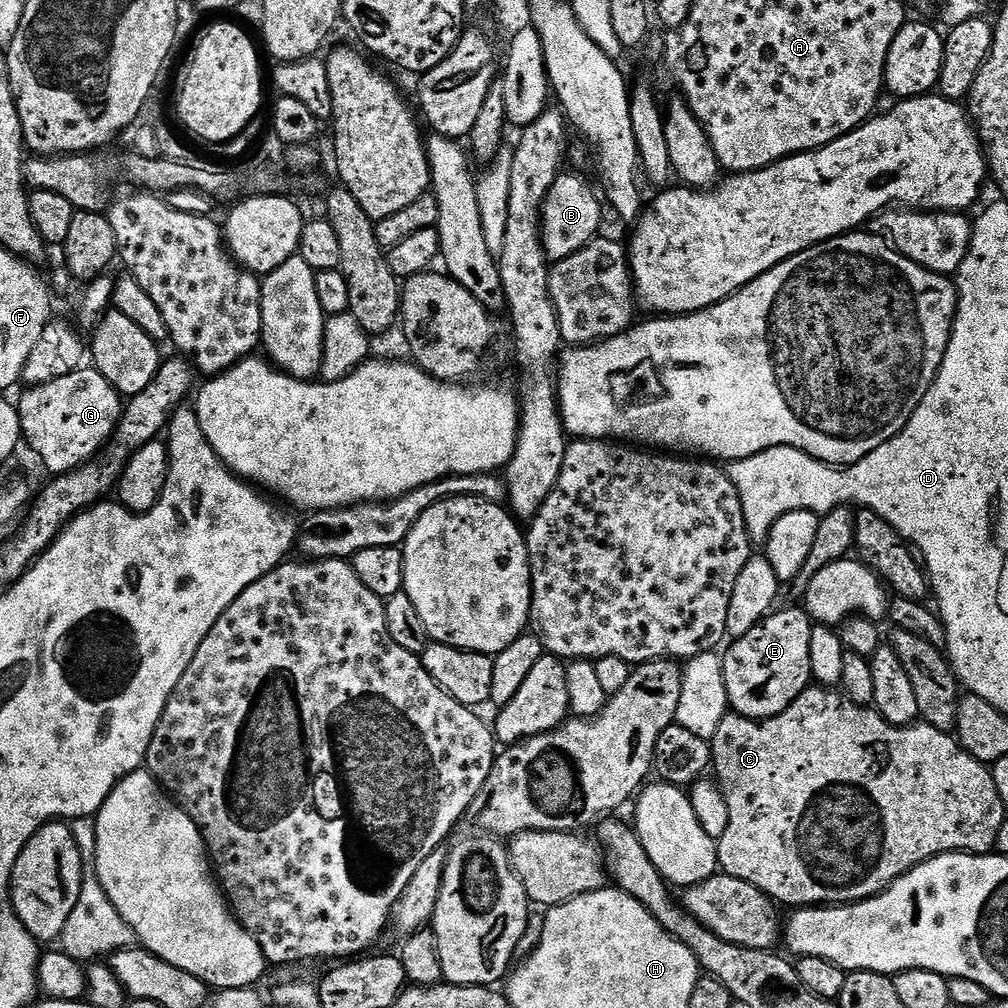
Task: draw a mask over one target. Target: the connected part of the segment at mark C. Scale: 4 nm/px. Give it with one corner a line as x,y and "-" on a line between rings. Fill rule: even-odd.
810,686
782,714
769,720
752,720
749,716
727,714
718,723
717,733
711,738
712,768
715,783
730,810
730,822
726,822
726,834
716,845
716,859
723,875
742,878
750,886
758,886
777,905
791,906
835,906
854,904
858,900
869,900
890,887
900,876
911,868
941,856
947,852
971,852
988,854
996,847
998,830
1006,823
1006,809
995,788
989,765
972,757
955,735
938,730
923,722
904,727
891,725
872,706
856,704
839,691
823,686

